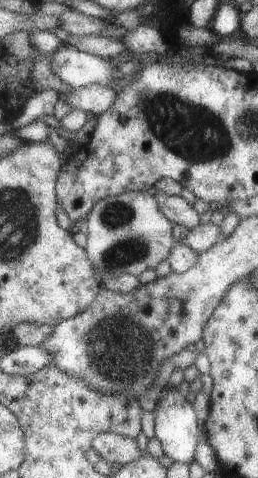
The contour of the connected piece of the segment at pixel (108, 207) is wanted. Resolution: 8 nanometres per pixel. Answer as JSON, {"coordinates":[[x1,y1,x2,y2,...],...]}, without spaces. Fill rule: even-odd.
{"coordinates":[[127,191,123,194,102,198,91,208,86,223,88,238,85,250,95,266,95,275,100,279,103,279,105,275,116,277,122,273,138,276,144,270,156,267,158,263,167,259,175,247,172,224,150,191]]}

